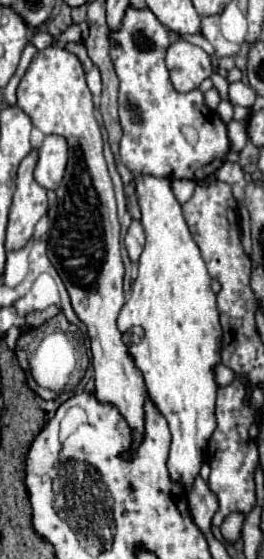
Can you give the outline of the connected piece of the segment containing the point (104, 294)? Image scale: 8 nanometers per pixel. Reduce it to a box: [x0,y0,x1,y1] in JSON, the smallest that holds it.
[18,47,144,447]

